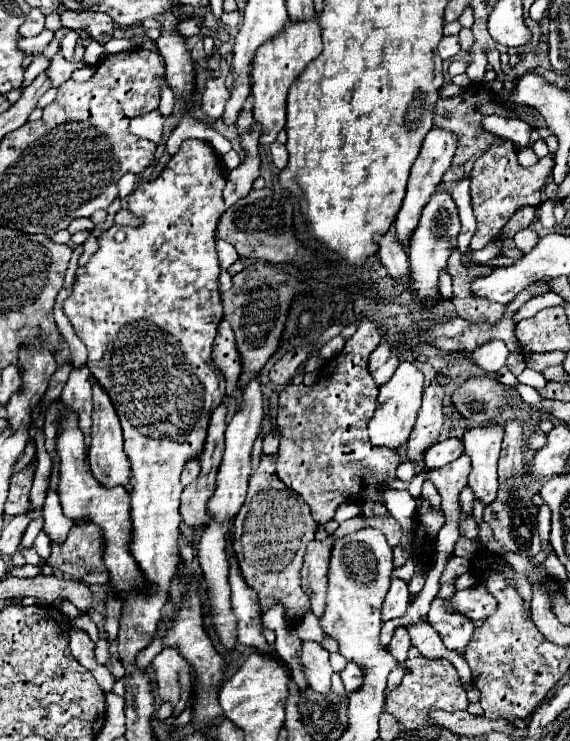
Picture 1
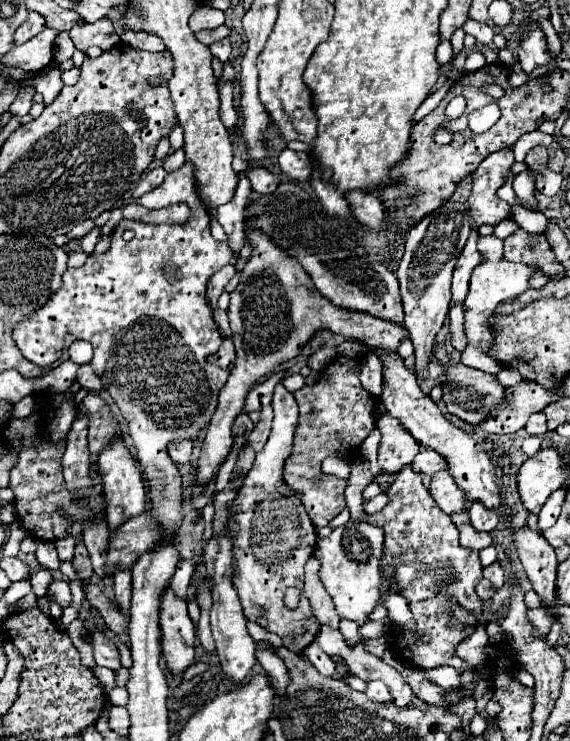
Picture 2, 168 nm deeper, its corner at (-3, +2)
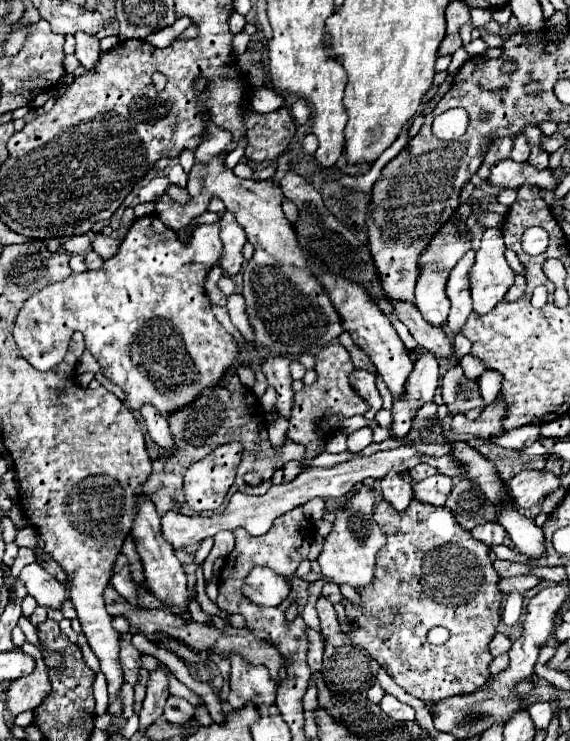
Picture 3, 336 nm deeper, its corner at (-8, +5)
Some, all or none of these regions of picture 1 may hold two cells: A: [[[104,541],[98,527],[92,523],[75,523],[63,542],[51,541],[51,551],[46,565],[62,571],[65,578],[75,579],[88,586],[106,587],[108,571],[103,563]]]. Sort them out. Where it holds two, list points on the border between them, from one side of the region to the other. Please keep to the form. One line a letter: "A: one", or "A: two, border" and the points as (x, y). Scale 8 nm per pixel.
A: one

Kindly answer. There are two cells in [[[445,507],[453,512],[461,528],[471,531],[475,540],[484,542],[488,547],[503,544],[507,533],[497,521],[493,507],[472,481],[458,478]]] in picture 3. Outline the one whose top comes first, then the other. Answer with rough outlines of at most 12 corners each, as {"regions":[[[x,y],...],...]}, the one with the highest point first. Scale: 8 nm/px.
{"regions":[[[458,478],[445,507],[461,528],[497,521],[472,481]],[[498,521],[475,525],[471,534],[488,547],[507,536]]]}

